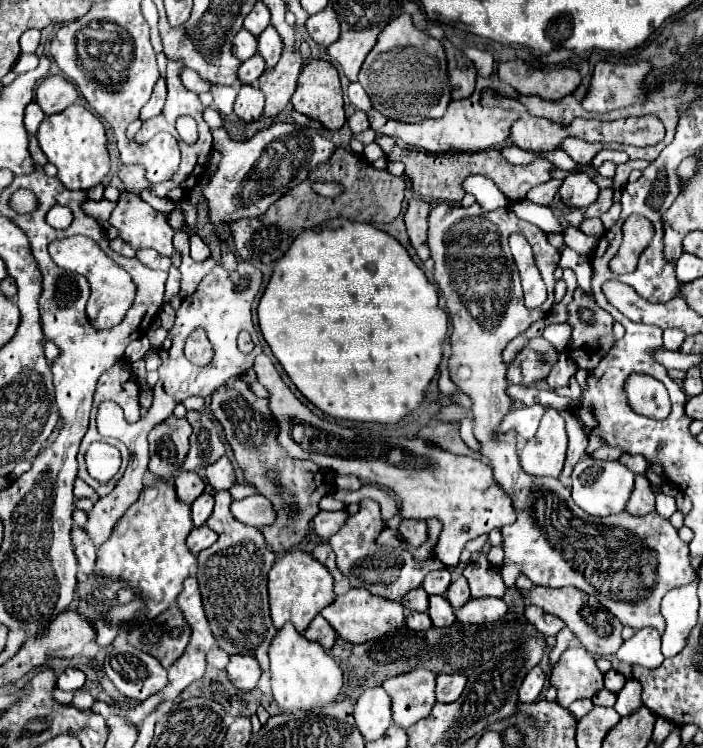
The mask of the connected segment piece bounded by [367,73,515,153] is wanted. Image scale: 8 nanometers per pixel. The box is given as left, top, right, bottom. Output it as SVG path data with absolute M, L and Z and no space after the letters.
M493 73L489 79L485 79L485 77L477 79L477 87L475 87L471 97L461 99L461 101L451 101L443 119L437 119L437 121L427 119L427 121L421 121L421 123L415 123L415 125L407 125L407 123L391 121L375 109L367 111L367 119L369 119L371 129L377 135L387 135L387 137L393 137L393 139L397 137L405 145L415 147L415 149L425 149L429 153L449 153L449 151L471 151L471 153L475 153L475 151L483 151L483 149L489 149L489 147L503 145L509 139L509 127L515 121L515 113L511 113L511 111L494 111L494 109L479 105L481 91L487 85L493 87L493 89L499 87L499 91L503 95L509 95L509 85L505 81L501 81L497 77L497 73Z

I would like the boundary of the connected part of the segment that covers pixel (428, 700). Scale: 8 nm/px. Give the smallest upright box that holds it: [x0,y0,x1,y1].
[383,669,435,729]

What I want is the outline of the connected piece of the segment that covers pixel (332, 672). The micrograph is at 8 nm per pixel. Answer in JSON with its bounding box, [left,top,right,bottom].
[269,623,343,711]

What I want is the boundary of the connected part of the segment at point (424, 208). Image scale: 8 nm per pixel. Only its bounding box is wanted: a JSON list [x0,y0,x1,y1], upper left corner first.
[405,197,431,261]

